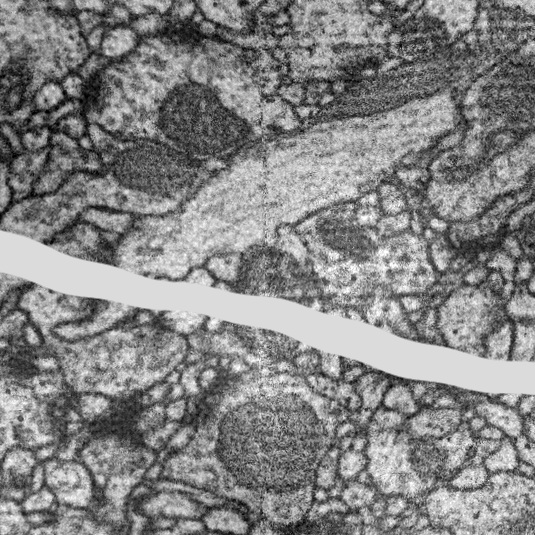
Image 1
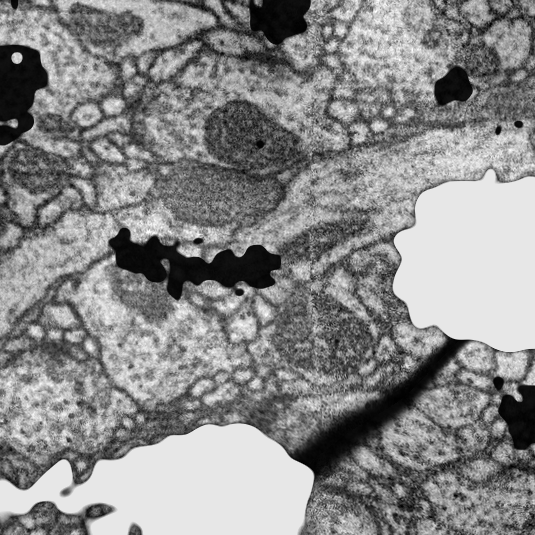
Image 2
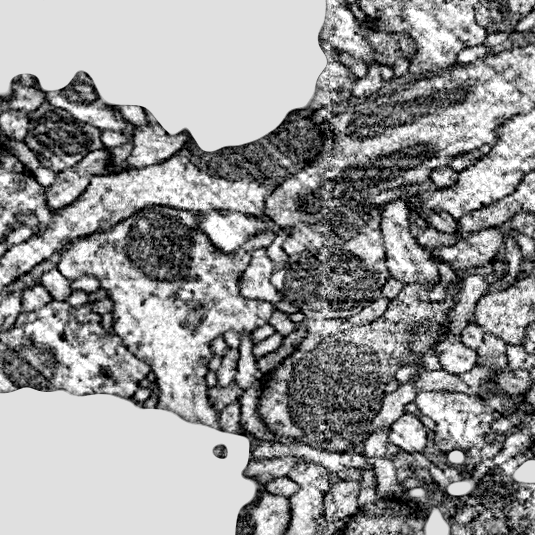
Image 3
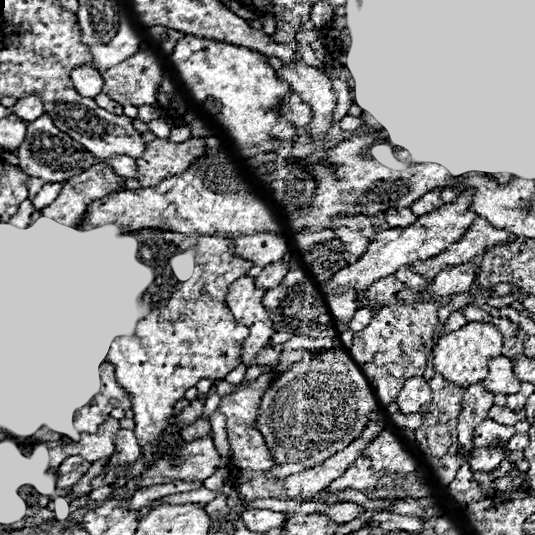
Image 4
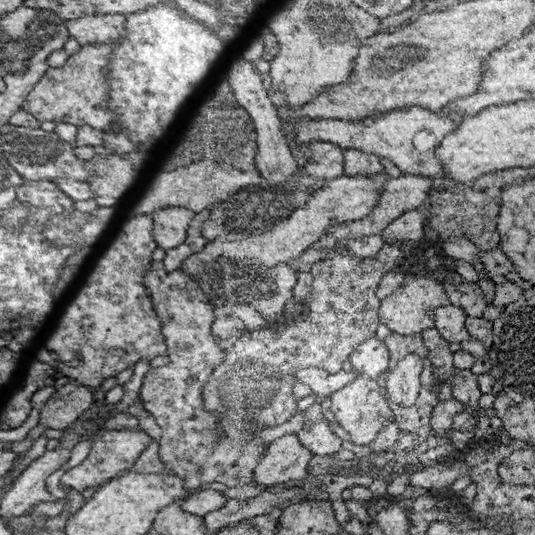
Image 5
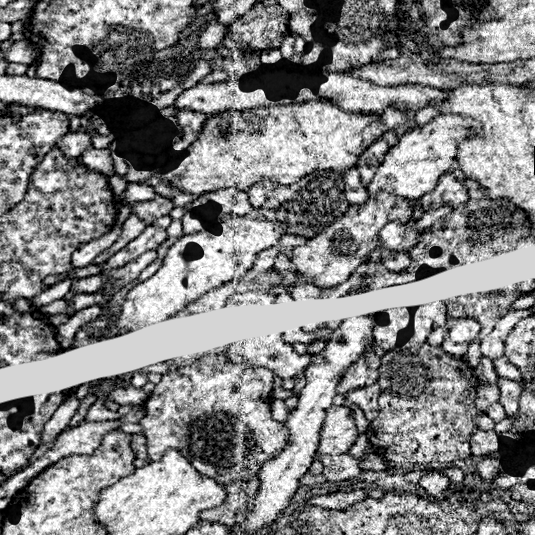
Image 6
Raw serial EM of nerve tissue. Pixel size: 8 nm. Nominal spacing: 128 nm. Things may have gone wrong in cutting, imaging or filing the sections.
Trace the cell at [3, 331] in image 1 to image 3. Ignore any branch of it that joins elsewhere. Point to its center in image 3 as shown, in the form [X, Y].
[88, 284]

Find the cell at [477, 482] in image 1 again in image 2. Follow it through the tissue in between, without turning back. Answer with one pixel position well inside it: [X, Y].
[478, 470]

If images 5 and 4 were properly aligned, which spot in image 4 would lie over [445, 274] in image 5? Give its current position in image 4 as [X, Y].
[501, 323]

